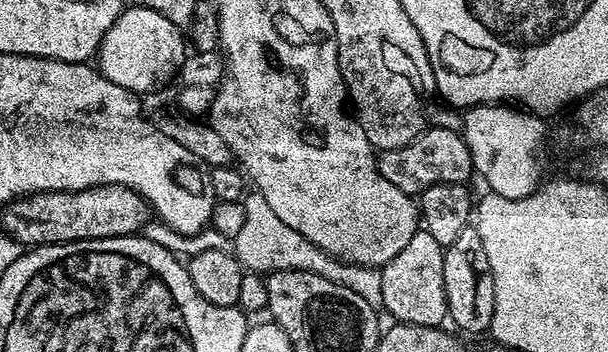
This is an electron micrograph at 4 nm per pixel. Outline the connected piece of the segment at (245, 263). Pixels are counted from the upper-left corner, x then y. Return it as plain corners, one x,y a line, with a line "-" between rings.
251,191
243,199
245,206
245,222
233,241
233,251
241,265
250,272
269,274
274,271
302,270
314,271
316,275
323,276
342,287
351,288
362,296
368,304
381,307
382,276
379,267
366,267
352,263
341,262
331,254
318,249
313,241
309,242
301,231
283,223
270,209
266,198
260,193

